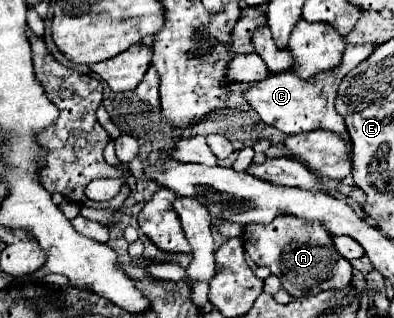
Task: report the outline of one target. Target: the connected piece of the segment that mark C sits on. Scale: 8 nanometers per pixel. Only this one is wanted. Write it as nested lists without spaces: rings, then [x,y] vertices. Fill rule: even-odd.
[[[357,44],[353,48],[347,48],[343,52],[341,64],[337,68],[331,68],[329,72],[319,72],[313,78],[299,78],[295,72],[281,72],[281,74],[269,74],[263,82],[255,84],[253,88],[249,88],[245,92],[245,100],[251,104],[251,108],[261,116],[261,120],[265,124],[271,124],[275,128],[279,128],[281,132],[285,132],[287,136],[291,134],[301,134],[301,132],[311,132],[311,130],[331,130],[335,134],[341,136],[341,140],[345,140],[345,144],[349,146],[349,134],[345,128],[343,118],[335,112],[335,96],[337,96],[337,86],[341,82],[341,78],[351,72],[361,60],[369,58],[373,48],[377,48],[377,44]]]

